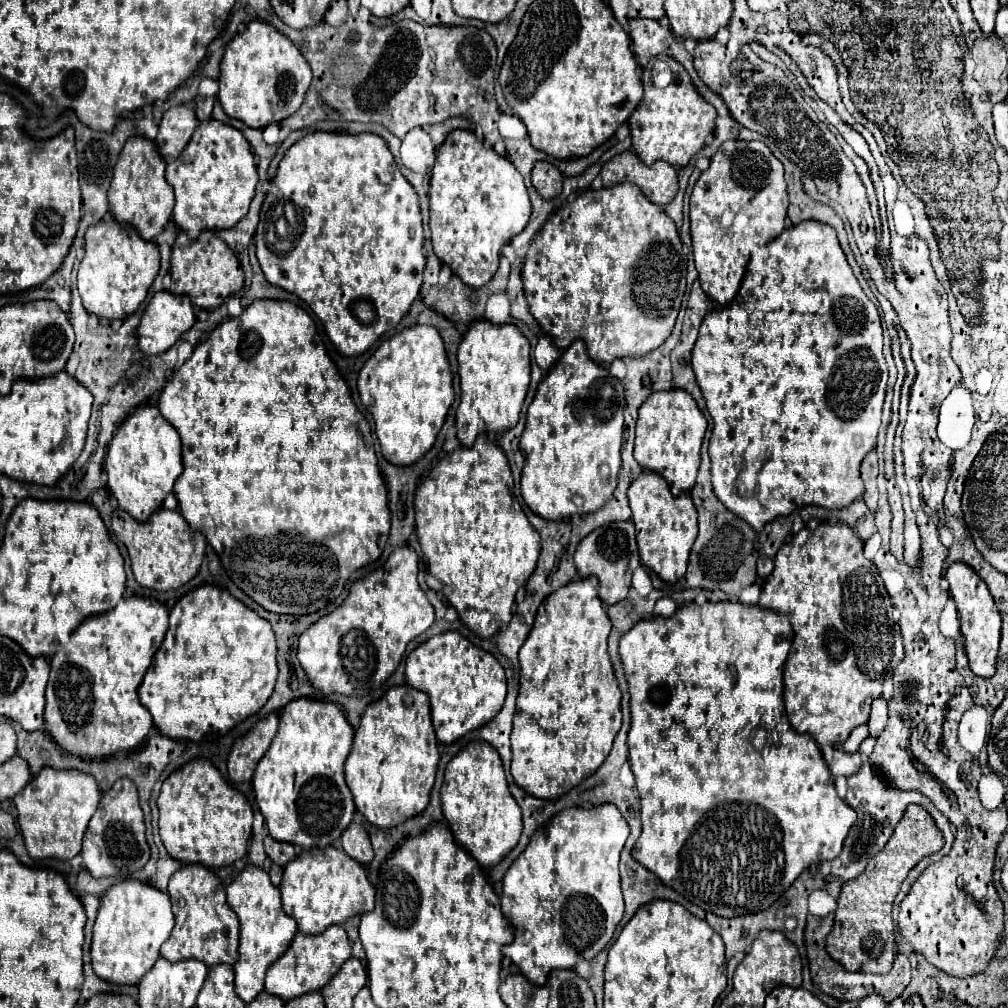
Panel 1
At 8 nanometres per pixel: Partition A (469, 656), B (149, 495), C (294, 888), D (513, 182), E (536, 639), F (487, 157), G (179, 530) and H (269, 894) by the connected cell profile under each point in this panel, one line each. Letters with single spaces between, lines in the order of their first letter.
A
B
C
D F
E
G
H

